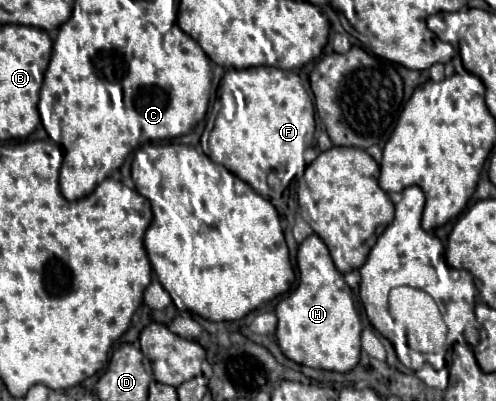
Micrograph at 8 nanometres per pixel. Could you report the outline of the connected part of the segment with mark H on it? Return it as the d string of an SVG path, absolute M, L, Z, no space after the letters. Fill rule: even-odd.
M316 234L308 236L300 244L296 261L300 270L300 284L276 306L278 346L286 358L302 366L348 372L360 360L362 332L362 324L352 300L352 290L344 282L344 276L336 270L326 244Z

